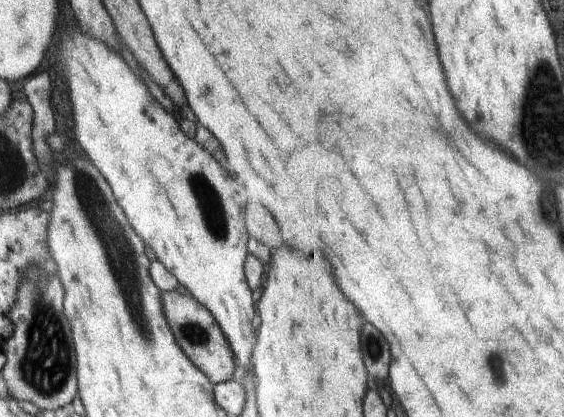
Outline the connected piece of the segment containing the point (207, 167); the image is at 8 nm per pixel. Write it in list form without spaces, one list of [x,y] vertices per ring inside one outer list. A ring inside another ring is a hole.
[[[75,19],[74,22],[73,29],[61,35],[57,55],[59,63],[63,65],[63,79],[72,104],[75,139],[107,180],[131,227],[145,245],[151,247],[157,261],[211,312],[233,354],[238,370],[236,378],[242,383],[244,370],[253,367],[256,332],[252,329],[251,320],[257,313],[244,274],[249,239],[246,226],[246,205],[249,199],[246,189],[194,139],[189,139],[181,131],[179,115],[165,111],[121,55],[107,47],[107,44],[82,34]]]

